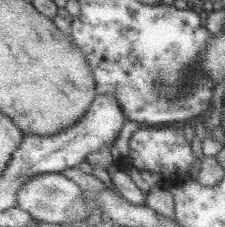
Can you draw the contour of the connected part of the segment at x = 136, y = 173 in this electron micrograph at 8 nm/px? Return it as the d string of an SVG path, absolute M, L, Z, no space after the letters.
M171 126L161 127L138 127L133 131L128 139L129 151L124 157L116 161L120 169L123 169L125 175L132 179L137 188L141 190L141 195L146 197L151 185L158 179L165 179L165 183L173 183L173 172L177 175L185 175L195 163L195 156L189 148L189 144L183 138L182 130Z

